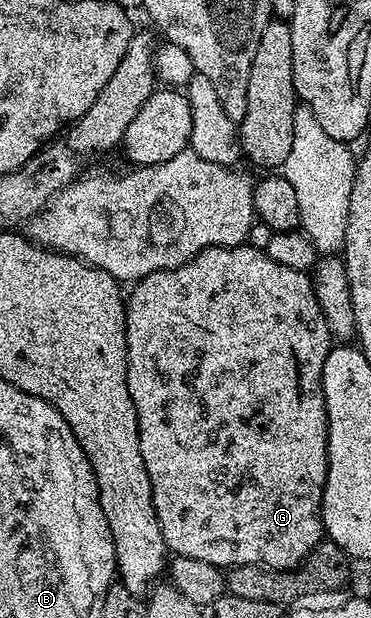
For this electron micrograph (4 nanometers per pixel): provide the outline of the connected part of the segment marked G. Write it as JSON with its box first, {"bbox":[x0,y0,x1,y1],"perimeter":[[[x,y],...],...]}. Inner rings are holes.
{"bbox":[124,242,334,572],"perimeter":[[[245,242],[233,248],[207,248],[182,266],[155,272],[144,276],[131,285],[132,293],[127,293],[124,310],[124,333],[128,343],[128,389],[130,398],[134,402],[136,421],[138,422],[138,438],[142,450],[142,462],[146,462],[146,474],[150,474],[150,490],[154,498],[154,510],[162,530],[162,538],[166,542],[169,553],[186,558],[199,558],[201,562],[210,562],[221,570],[237,568],[238,566],[258,566],[259,568],[272,568],[276,572],[286,572],[299,568],[316,548],[321,540],[325,539],[324,519],[320,516],[320,504],[324,500],[324,487],[328,473],[328,415],[324,405],[324,391],[322,390],[322,366],[326,366],[326,358],[334,347],[334,337],[328,328],[326,318],[322,314],[322,306],[316,297],[316,285],[308,272],[290,270],[290,266],[278,266],[274,258],[268,256],[263,248],[253,248]]]}

